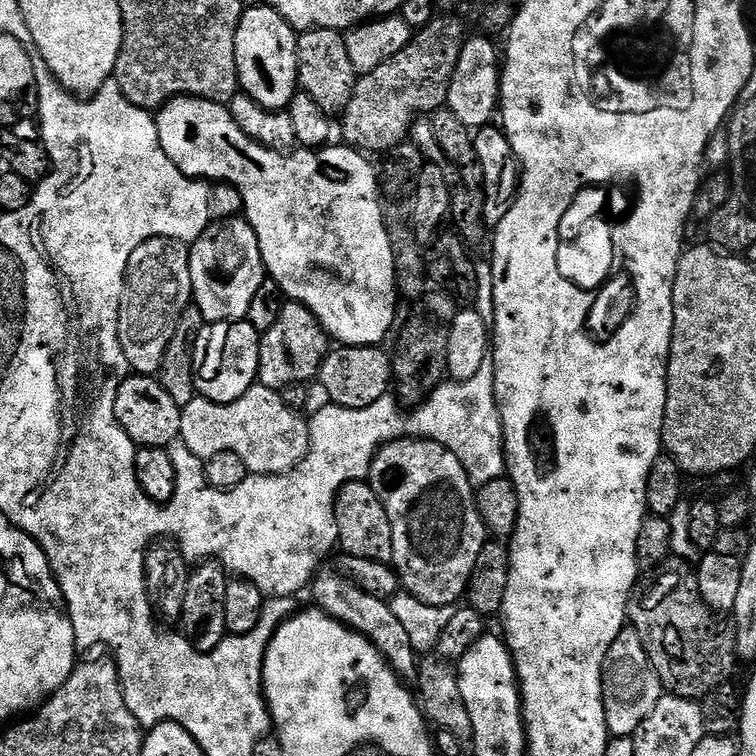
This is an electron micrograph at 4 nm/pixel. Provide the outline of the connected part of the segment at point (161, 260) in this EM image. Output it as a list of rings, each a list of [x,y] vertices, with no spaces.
[[[159,236],[144,240],[130,258],[124,302],[120,305],[120,341],[128,359],[128,367],[133,373],[141,376],[156,376],[159,373],[162,358],[174,338],[182,314],[193,303],[189,251],[185,241]]]

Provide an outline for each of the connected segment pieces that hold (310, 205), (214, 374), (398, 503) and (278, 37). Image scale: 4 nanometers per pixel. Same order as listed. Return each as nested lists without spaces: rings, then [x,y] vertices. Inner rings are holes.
[[[177,96],[175,100],[169,100],[163,108],[155,113],[155,117],[162,146],[168,157],[174,162],[174,166],[178,166],[178,170],[182,170],[182,174],[191,176],[194,180],[233,184],[242,194],[243,215],[250,222],[250,226],[254,226],[254,234],[258,234],[258,246],[262,250],[267,275],[274,282],[278,282],[280,291],[289,301],[309,308],[318,318],[329,337],[341,345],[353,348],[354,346],[380,346],[385,343],[383,340],[387,338],[388,331],[391,330],[392,323],[396,320],[396,300],[398,301],[394,250],[390,250],[390,238],[386,234],[386,226],[384,225],[382,188],[378,180],[376,184],[376,172],[372,169],[371,162],[368,161],[371,159],[365,153],[347,146],[339,146],[340,148],[325,146],[315,150],[296,150],[291,154],[285,154],[275,148],[267,148],[265,144],[251,140],[241,130],[238,122],[234,122],[231,111],[225,105],[215,104],[212,100],[199,100],[196,96]]]
[[[247,319],[213,324],[207,332],[208,341],[204,344],[204,357],[199,357],[196,369],[196,390],[205,400],[215,404],[229,404],[242,398],[242,394],[246,394],[257,383],[260,375],[262,336]]]
[[[423,438],[392,440],[388,444],[383,444],[382,447],[376,451],[376,457],[372,460],[372,469],[368,471],[367,481],[371,484],[374,494],[378,494],[382,506],[386,506],[386,514],[390,518],[390,526],[394,534],[394,554],[392,555],[391,565],[395,568],[396,575],[400,577],[403,591],[430,606],[446,607],[448,605],[455,605],[458,601],[456,599],[458,599],[459,596],[461,599],[461,597],[467,593],[470,574],[474,574],[474,562],[478,562],[478,554],[482,554],[482,546],[488,543],[490,539],[490,533],[488,529],[484,527],[484,519],[476,505],[477,489],[470,482],[470,478],[462,466],[462,462],[458,462],[456,455],[446,446],[442,446],[433,440]]]
[[[245,7],[236,35],[236,65],[243,95],[273,110],[287,109],[300,82],[297,47],[297,33],[273,8]]]

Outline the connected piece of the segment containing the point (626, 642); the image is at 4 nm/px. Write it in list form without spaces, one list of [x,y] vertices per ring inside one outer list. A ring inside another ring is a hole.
[[[634,630],[618,634],[604,664],[604,705],[608,711],[608,731],[613,737],[635,737],[637,730],[650,718],[654,706],[665,695],[664,683],[644,652],[642,638]]]

